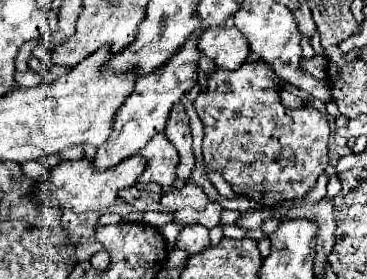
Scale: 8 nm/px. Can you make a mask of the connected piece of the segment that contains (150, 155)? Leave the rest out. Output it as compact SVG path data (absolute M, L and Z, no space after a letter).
M163 134L153 136L151 142L147 142L143 150L139 150L139 154L149 160L149 166L139 176L139 182L155 182L161 186L171 186L175 182L175 168L179 156L175 146Z

